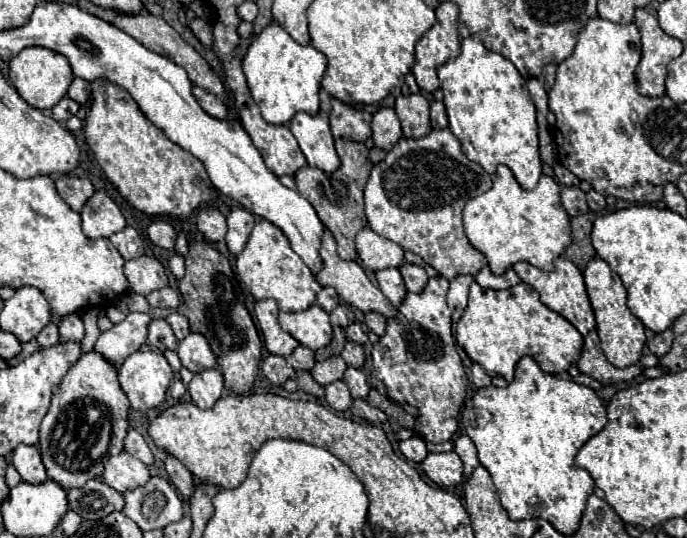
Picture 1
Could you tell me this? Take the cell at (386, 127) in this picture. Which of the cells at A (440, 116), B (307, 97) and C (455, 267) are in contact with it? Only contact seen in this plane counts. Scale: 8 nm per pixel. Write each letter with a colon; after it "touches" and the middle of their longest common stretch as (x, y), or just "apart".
A: apart
B: apart
C: touches (395, 144)

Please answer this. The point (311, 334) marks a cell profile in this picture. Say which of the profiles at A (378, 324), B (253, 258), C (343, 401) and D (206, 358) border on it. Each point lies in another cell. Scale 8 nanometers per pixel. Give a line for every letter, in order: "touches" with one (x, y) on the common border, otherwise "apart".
A: apart
B: touches (299, 310)
C: apart
D: apart

